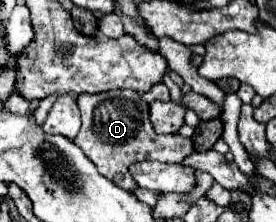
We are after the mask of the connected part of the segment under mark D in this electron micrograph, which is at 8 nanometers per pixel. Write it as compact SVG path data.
M115 90L101 94L81 94L77 98L81 110L81 130L73 142L97 166L97 170L123 190L135 190L137 184L129 174L129 166L139 160L181 162L193 152L193 142L179 134L161 136L149 122L149 104L135 90Z

